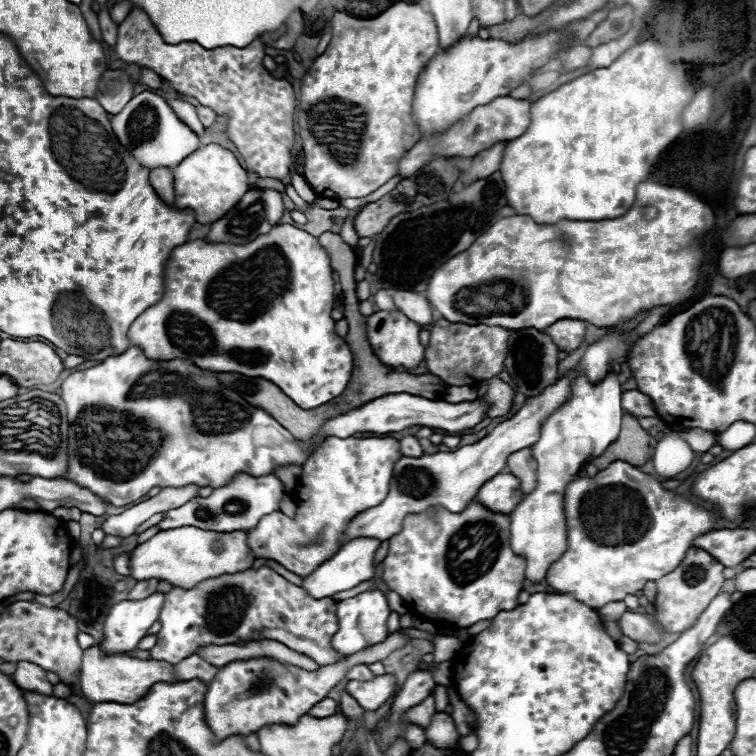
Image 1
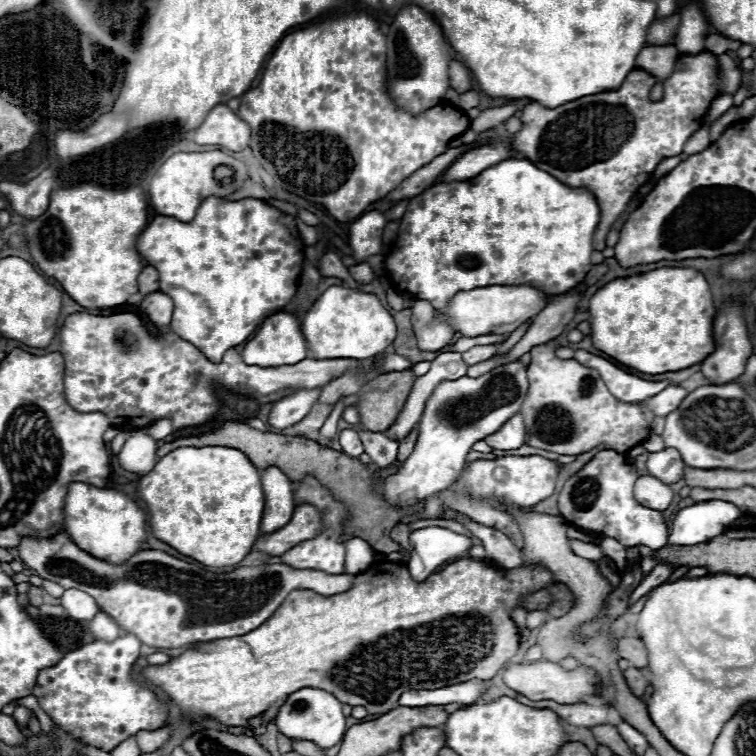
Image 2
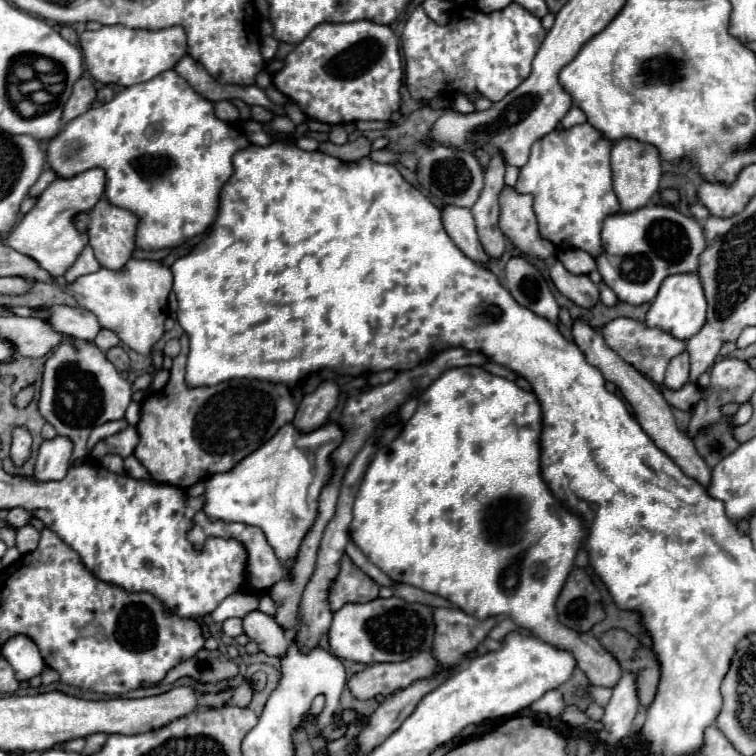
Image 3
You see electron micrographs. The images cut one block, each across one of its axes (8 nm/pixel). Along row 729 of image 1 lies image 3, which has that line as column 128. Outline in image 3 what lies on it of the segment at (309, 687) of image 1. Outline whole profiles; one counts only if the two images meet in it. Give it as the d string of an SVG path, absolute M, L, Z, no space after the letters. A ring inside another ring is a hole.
M102 198L96 208L90 214L80 214L76 218L78 228L86 230L90 236L90 246L94 248L94 256L96 260L110 270L122 270L126 266L126 262L132 258L132 252L136 250L136 230L138 230L138 216L134 216L130 210L118 208L114 204L110 204L106 198Z

